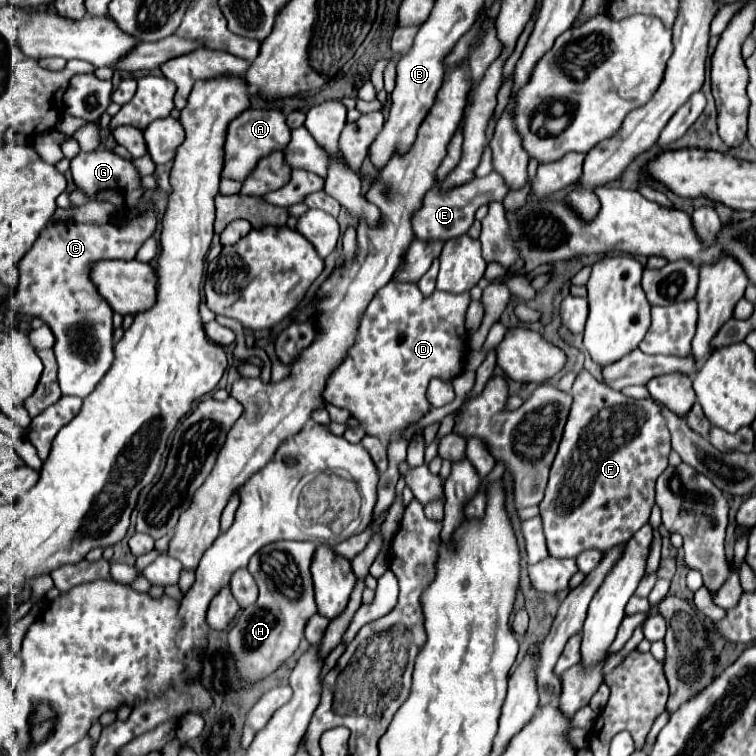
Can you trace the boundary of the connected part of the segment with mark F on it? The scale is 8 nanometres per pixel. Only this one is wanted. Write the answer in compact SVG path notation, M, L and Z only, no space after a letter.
M582 371L572 387L572 409L562 433L560 449L550 469L548 487L540 507L544 535L550 557L574 559L584 549L600 549L628 541L642 525L648 523L654 507L654 483L668 465L670 433L660 415L660 407L650 399L630 399Z

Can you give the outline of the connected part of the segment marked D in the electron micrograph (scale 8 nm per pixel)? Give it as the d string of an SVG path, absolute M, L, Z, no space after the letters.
M390 281L382 287L372 303L368 305L356 345L348 351L344 363L332 373L326 383L324 399L330 405L348 409L352 417L356 417L362 429L390 445L398 439L404 439L404 431L418 423L430 409L430 401L426 397L428 383L432 377L438 377L446 383L452 383L466 367L468 357L468 331L466 331L466 309L470 305L470 293L452 295L444 291L434 291L430 297L424 297L416 283L396 283Z

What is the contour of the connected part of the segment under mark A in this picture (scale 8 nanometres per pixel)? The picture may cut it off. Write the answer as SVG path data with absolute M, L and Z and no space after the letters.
M246 109L242 111L226 131L224 143L224 169L222 177L244 181L246 175L254 169L256 161L262 155L268 155L274 149L284 149L290 141L290 129L286 125L286 115L276 109Z

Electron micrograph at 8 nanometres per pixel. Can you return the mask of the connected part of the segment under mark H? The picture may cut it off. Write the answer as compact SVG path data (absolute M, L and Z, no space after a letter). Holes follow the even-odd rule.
M276 541L272 545L266 545L250 559L248 571L254 577L256 585L260 587L260 597L252 607L246 607L242 611L238 623L228 633L228 643L238 663L240 677L244 681L252 683L264 679L266 675L276 671L278 665L284 663L298 649L298 643L304 635L304 625L316 613L312 577L310 577L310 561L314 549L316 545L312 545L312 541L310 543ZM292 571L302 571L302 581ZM282 575L286 575L292 581L292 585L300 585L300 595L296 599L288 599L280 591L280 585L284 583Z

